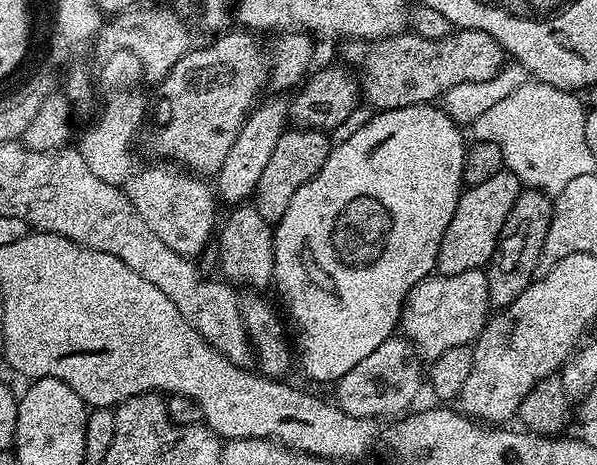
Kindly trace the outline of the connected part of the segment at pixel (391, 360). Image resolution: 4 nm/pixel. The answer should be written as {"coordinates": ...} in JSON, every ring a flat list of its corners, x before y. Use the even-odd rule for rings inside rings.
{"coordinates":[[393,337,382,341,382,345,374,349,374,353,362,357,362,361,358,361,358,365,350,369,350,373,336,380,334,402,342,409,342,413,350,413,350,417,359,419,384,421,389,417,403,416,420,395,420,379,422,383,420,363,422,364,421,356,410,340]]}

